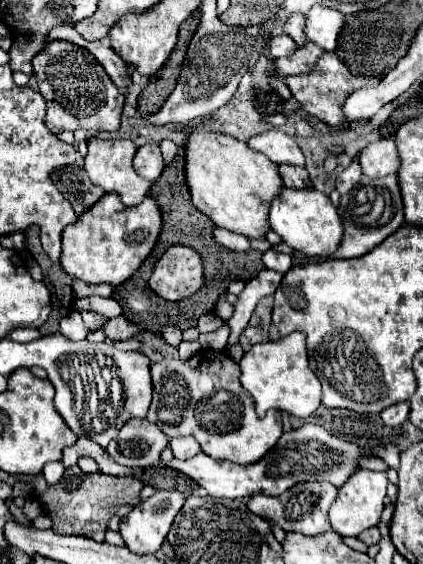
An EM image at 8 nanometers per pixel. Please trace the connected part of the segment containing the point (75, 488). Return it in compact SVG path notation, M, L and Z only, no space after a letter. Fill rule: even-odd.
M70 466L64 470L62 480L56 482L54 486L40 480L42 480L40 476L32 478L34 494L40 500L44 512L52 518L54 522L52 530L56 534L76 534L76 536L94 538L96 542L104 542L108 520L116 514L116 508L124 504L130 504L130 506L140 504L142 482L132 476L118 478L118 476L108 476L102 472L84 474L78 466Z

